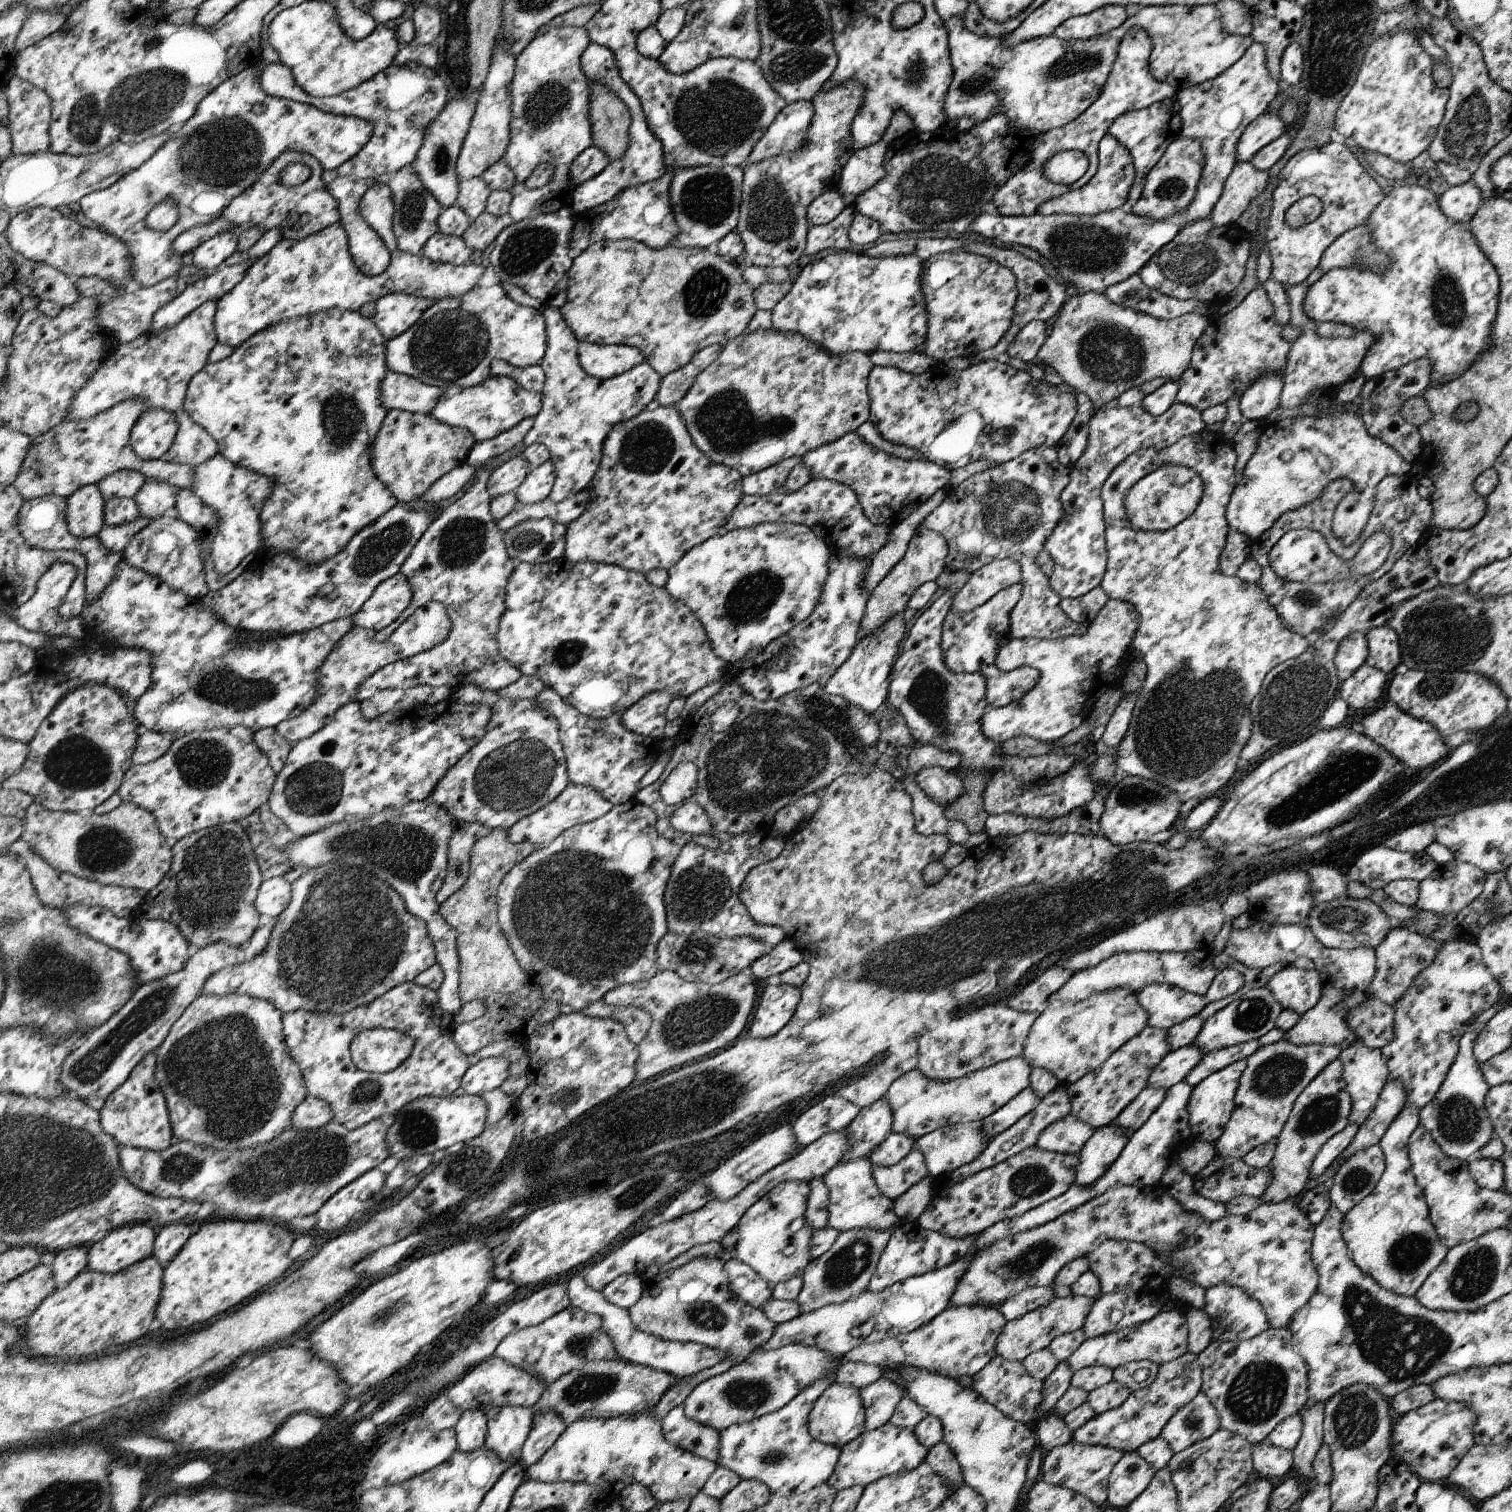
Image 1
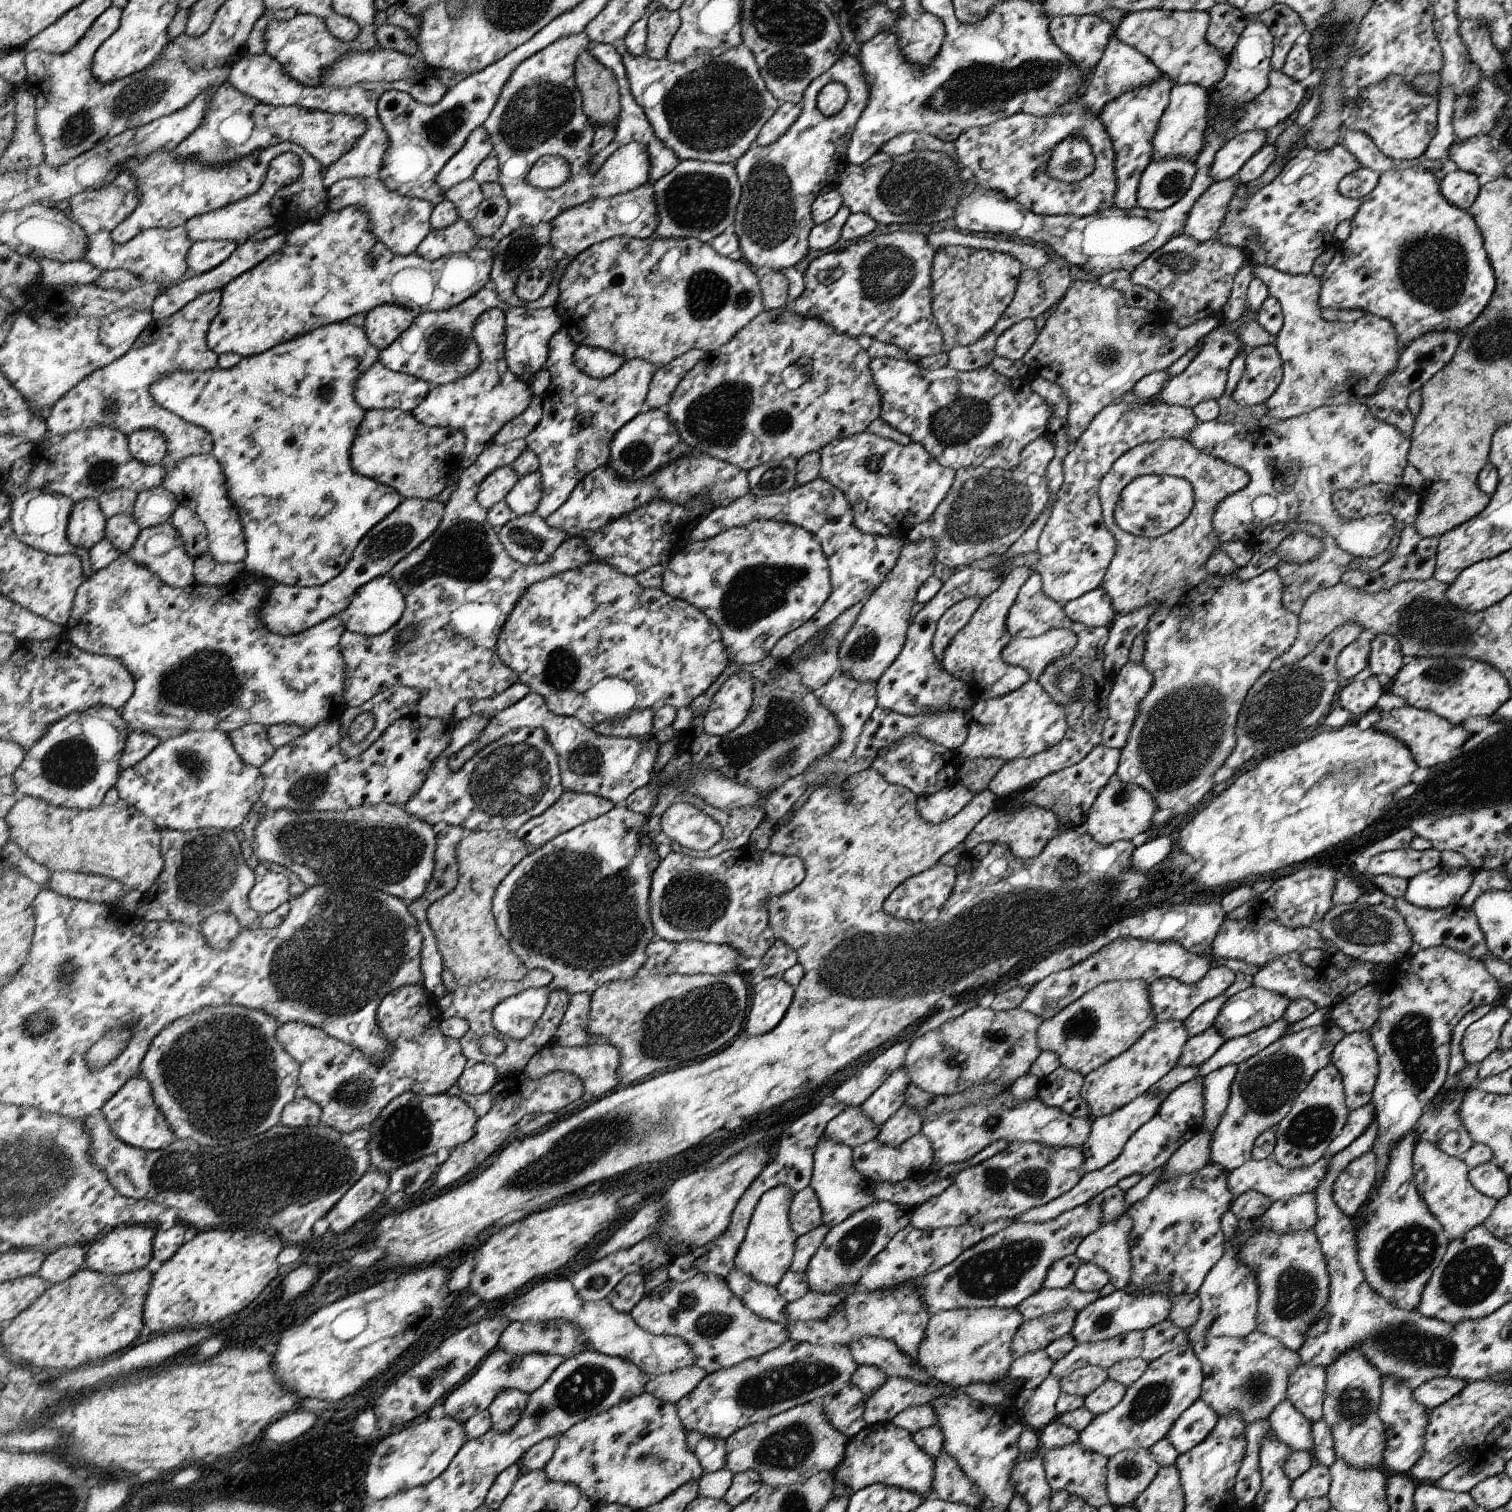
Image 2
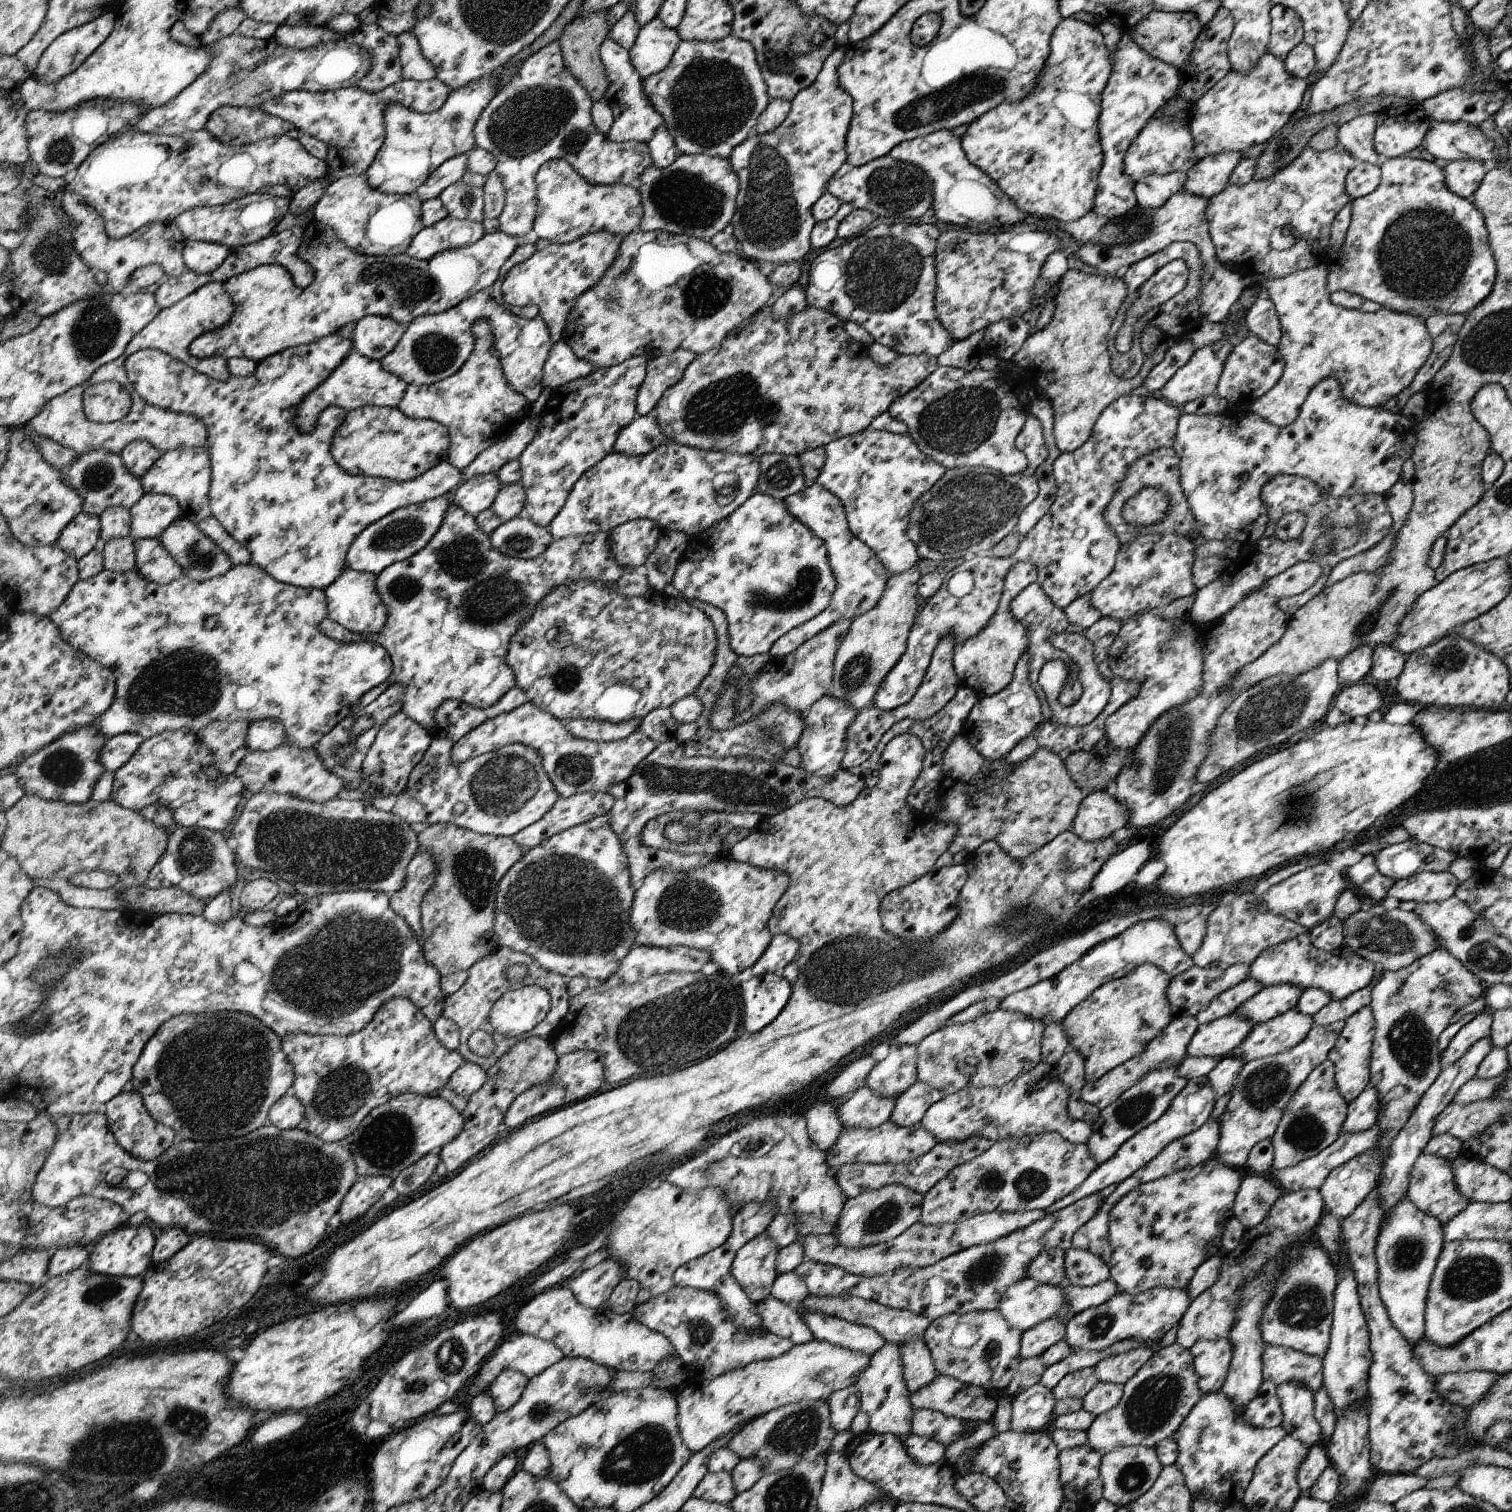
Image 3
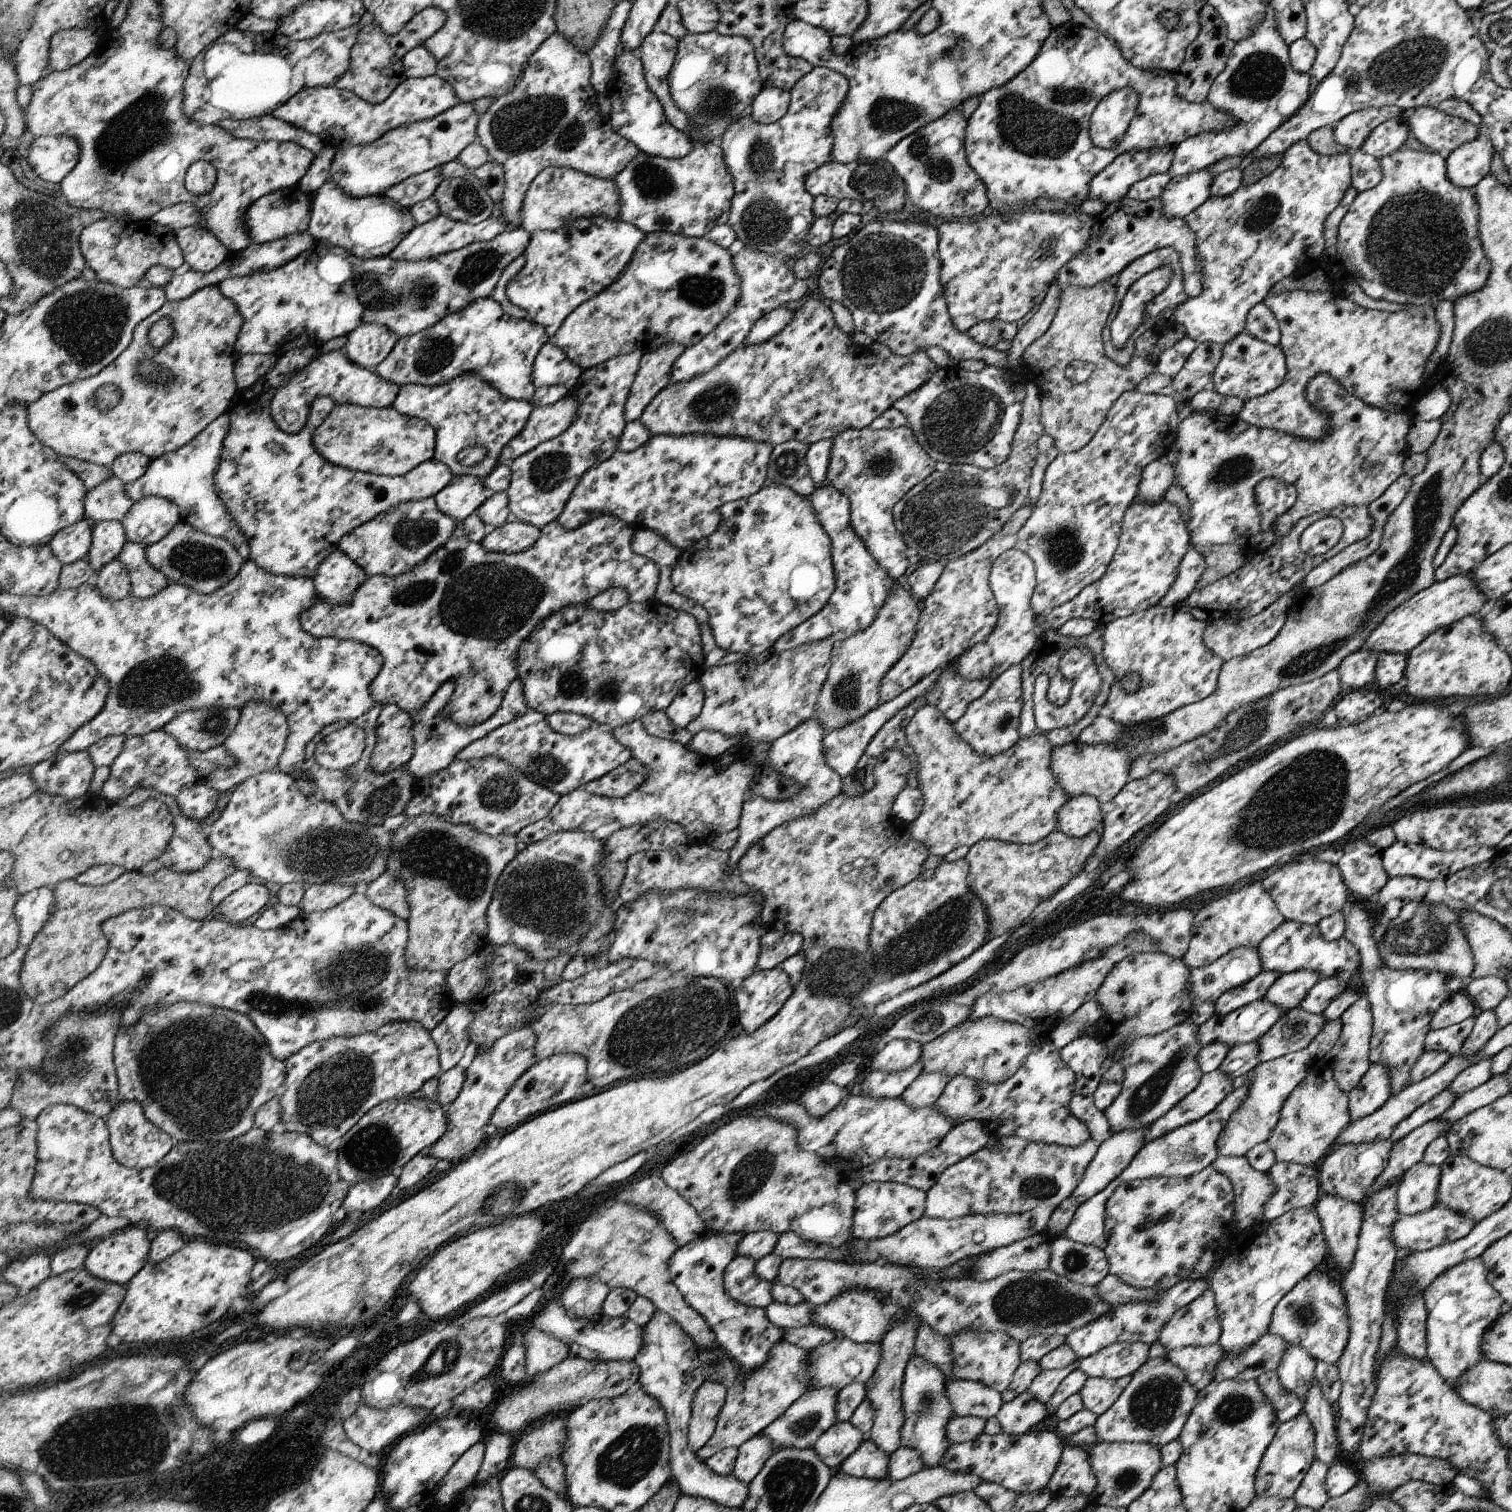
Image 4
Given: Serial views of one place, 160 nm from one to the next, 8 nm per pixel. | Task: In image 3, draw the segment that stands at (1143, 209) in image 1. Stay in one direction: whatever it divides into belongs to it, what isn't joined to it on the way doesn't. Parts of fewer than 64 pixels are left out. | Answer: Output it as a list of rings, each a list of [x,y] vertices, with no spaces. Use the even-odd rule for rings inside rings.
[[[1172,172],[1172,174],[1152,174],[1142,178],[1134,186],[1134,196],[1137,204],[1142,208],[1160,208],[1172,194],[1182,192],[1186,182],[1185,172]]]

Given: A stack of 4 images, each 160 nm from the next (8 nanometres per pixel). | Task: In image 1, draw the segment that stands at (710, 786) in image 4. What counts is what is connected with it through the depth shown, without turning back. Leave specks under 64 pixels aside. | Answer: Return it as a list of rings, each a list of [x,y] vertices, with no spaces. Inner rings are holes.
[[[569,784],[560,797],[550,802],[548,806],[536,810],[534,814],[522,818],[520,822],[508,829],[508,838],[514,844],[528,842],[533,844],[550,845],[554,838],[559,838],[566,830],[576,825],[594,821],[612,810],[612,804],[602,798],[602,794],[590,786],[580,784]]]

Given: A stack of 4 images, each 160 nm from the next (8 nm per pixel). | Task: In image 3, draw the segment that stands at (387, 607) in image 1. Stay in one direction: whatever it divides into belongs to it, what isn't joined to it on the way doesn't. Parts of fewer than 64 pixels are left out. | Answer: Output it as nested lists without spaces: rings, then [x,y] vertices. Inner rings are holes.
[[[347,566],[345,572],[325,591],[329,606],[328,617],[334,620],[334,623],[348,627],[350,631],[359,634],[378,634],[386,624],[389,610],[381,599],[376,581],[376,575],[354,571]]]

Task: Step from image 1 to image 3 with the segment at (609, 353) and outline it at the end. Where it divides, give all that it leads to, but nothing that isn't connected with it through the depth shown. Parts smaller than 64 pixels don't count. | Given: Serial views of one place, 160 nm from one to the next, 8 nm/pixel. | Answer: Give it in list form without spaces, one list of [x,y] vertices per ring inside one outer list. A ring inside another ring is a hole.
[[[564,340],[554,343],[544,369],[544,386],[547,391],[561,388],[568,382],[587,378],[598,370],[588,359],[581,359]]]

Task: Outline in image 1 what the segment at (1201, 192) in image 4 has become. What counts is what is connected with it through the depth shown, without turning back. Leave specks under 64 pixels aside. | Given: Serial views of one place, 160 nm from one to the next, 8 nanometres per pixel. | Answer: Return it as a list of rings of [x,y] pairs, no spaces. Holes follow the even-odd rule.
[[[1263,113],[1247,128],[1236,144],[1237,162],[1250,161],[1264,146],[1277,140],[1282,134],[1291,131],[1277,114]]]

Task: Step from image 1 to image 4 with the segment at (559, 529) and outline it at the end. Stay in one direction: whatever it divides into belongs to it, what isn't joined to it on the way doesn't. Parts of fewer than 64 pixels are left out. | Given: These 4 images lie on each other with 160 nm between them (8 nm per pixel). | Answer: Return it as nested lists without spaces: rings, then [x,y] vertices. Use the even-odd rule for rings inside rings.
[[[506,522],[500,527],[491,528],[482,540],[482,548],[494,553],[520,553],[528,550],[540,539],[541,530],[524,522]]]

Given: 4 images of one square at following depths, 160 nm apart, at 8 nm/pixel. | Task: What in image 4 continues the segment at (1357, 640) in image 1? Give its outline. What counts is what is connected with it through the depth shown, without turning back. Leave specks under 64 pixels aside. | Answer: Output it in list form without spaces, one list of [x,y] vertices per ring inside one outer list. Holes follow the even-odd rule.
[[[1364,648],[1350,654],[1337,669],[1342,684],[1354,691],[1374,682],[1378,658],[1378,653]]]

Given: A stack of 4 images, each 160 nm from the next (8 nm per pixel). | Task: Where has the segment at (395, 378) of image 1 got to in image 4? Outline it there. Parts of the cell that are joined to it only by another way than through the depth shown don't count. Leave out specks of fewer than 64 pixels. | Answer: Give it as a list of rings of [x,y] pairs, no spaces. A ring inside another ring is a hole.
[[[343,348],[314,358],[308,366],[294,372],[285,385],[277,388],[273,396],[272,416],[281,430],[293,434],[304,428],[310,404],[316,398],[331,399],[336,404],[388,407],[393,406],[399,393],[400,388],[396,384],[381,378],[376,371],[352,362]]]

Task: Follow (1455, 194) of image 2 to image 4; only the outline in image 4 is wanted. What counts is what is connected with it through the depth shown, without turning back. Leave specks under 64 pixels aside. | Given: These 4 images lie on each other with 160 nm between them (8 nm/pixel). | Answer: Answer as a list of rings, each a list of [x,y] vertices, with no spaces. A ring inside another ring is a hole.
[[[1479,135],[1450,152],[1446,159],[1448,178],[1454,186],[1472,188],[1490,173],[1494,146],[1490,138]]]

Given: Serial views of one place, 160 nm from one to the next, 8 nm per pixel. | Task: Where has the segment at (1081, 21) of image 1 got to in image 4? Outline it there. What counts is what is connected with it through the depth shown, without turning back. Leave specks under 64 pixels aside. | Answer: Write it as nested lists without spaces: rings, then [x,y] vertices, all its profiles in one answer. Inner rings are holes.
[[[1073,22],[1053,28],[1046,38],[1038,58],[1010,82],[1000,88],[988,90],[979,98],[978,108],[973,112],[965,134],[965,151],[968,162],[985,182],[989,194],[989,211],[1008,212],[1009,210],[1034,206],[1040,198],[1060,200],[1067,205],[1082,204],[1090,192],[1093,181],[1110,162],[1120,154],[1134,150],[1154,150],[1162,146],[1175,148],[1190,136],[1202,132],[1234,131],[1234,118],[1229,109],[1212,106],[1205,102],[1186,102],[1176,94],[1176,80],[1172,74],[1154,74],[1154,72],[1135,68],[1121,54],[1117,44],[1098,30],[1086,28]],[[1130,86],[1138,94],[1136,116],[1130,122],[1125,137],[1114,150],[1103,150],[1094,146],[1092,135],[1088,132],[1092,115],[1101,102],[1114,90]]]

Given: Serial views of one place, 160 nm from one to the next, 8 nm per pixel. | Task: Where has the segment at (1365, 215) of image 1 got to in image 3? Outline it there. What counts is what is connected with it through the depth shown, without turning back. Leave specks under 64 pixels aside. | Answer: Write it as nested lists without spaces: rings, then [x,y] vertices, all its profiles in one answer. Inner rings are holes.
[[[1341,146],[1320,152],[1307,147],[1295,160],[1271,178],[1262,181],[1253,179],[1240,186],[1229,184],[1222,193],[1208,200],[1204,214],[1208,220],[1208,230],[1215,246],[1217,260],[1226,268],[1238,269],[1240,273],[1256,269],[1266,278],[1282,278],[1316,266],[1318,256],[1322,256],[1322,252],[1326,252],[1328,248],[1331,225],[1336,214],[1352,201],[1344,186],[1346,176],[1355,164],[1356,160]],[[1281,226],[1295,227],[1300,232],[1300,240],[1292,248],[1278,252],[1270,246],[1270,236],[1276,227]]]

